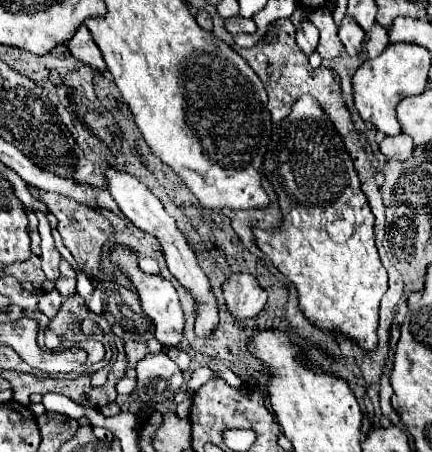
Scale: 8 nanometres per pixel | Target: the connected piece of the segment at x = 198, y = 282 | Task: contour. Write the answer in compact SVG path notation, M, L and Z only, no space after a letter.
M113 167L107 169L105 173L107 181L109 181L109 193L113 195L113 199L117 201L119 209L123 211L123 215L127 219L131 219L133 225L137 225L139 229L155 235L163 247L163 253L165 253L165 259L167 259L167 267L169 271L175 275L175 279L193 293L193 297L197 299L197 321L195 321L195 333L199 337L209 337L211 331L215 329L219 317L217 317L217 301L211 293L211 287L209 287L209 279L205 277L205 273L197 267L197 261L195 261L195 253L193 249L189 249L185 237L181 235L181 231L177 229L175 221L165 213L161 201L141 183L137 181L133 175L129 173L123 173L123 171L117 171Z

